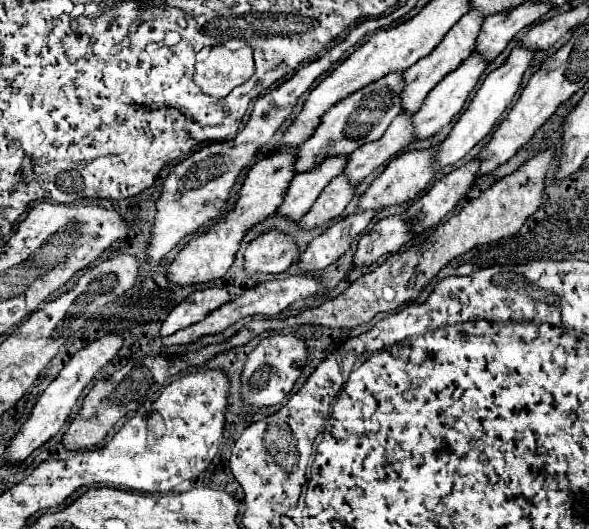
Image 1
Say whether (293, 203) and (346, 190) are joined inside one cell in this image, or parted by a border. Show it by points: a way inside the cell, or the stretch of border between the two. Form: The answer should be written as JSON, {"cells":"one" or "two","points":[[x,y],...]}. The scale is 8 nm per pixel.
{"cells":"two","points":[[299,221],[312,208],[322,190],[336,176],[344,173]]}

